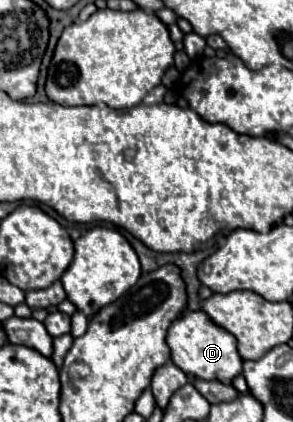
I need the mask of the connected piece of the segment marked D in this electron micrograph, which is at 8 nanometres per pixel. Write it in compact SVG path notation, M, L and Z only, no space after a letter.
M186 309L168 329L168 347L172 349L172 361L186 375L198 379L218 379L222 383L230 383L236 375L242 373L242 359L236 351L236 337L216 325L202 309L190 311Z

